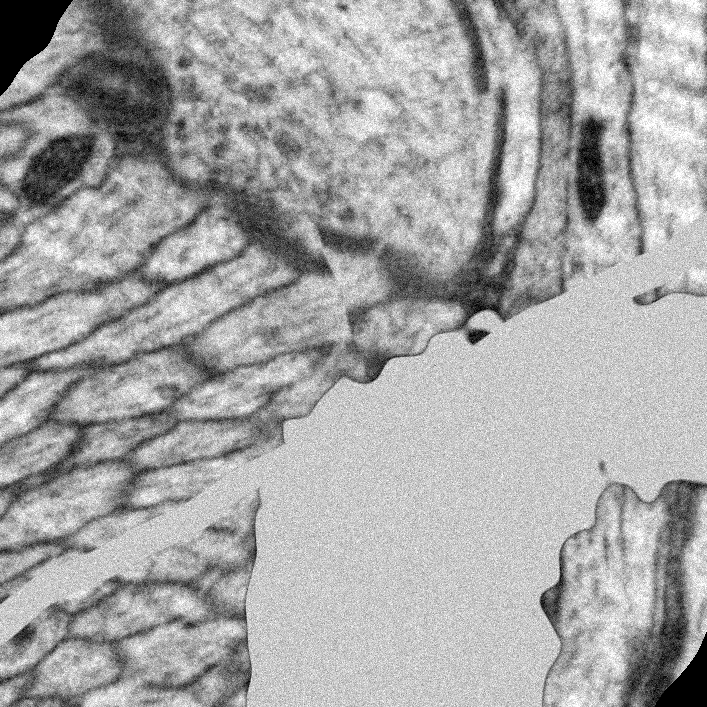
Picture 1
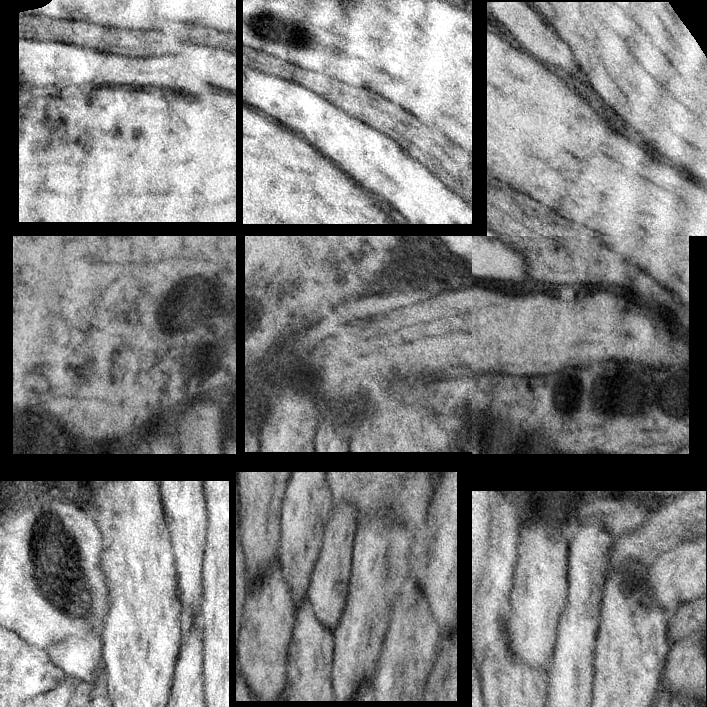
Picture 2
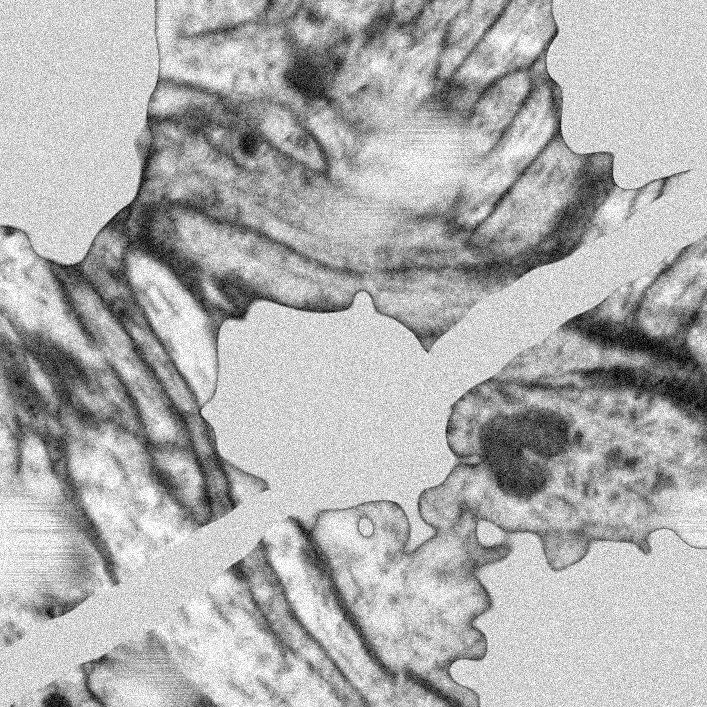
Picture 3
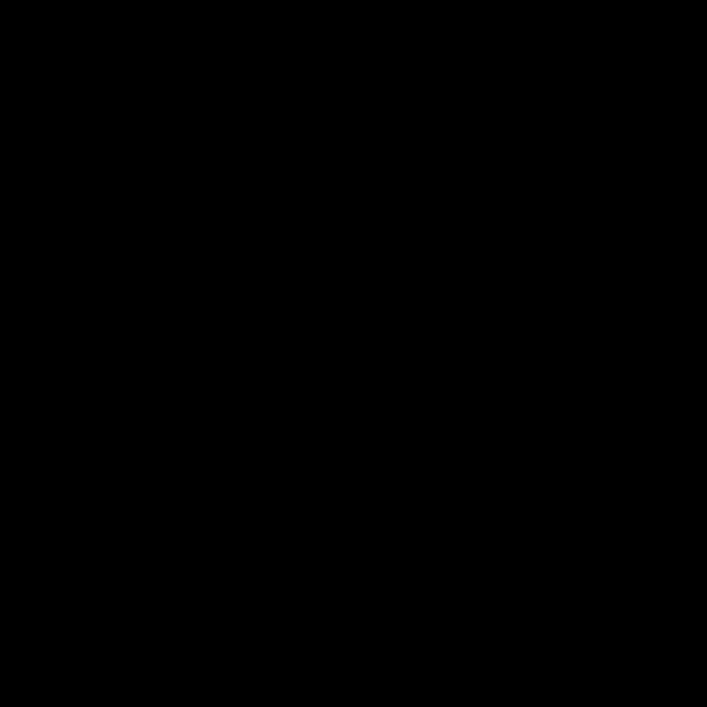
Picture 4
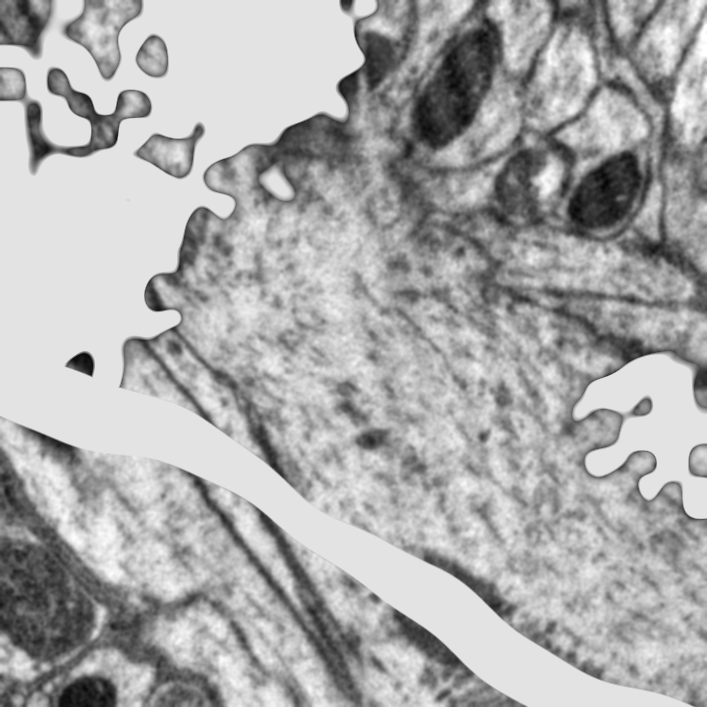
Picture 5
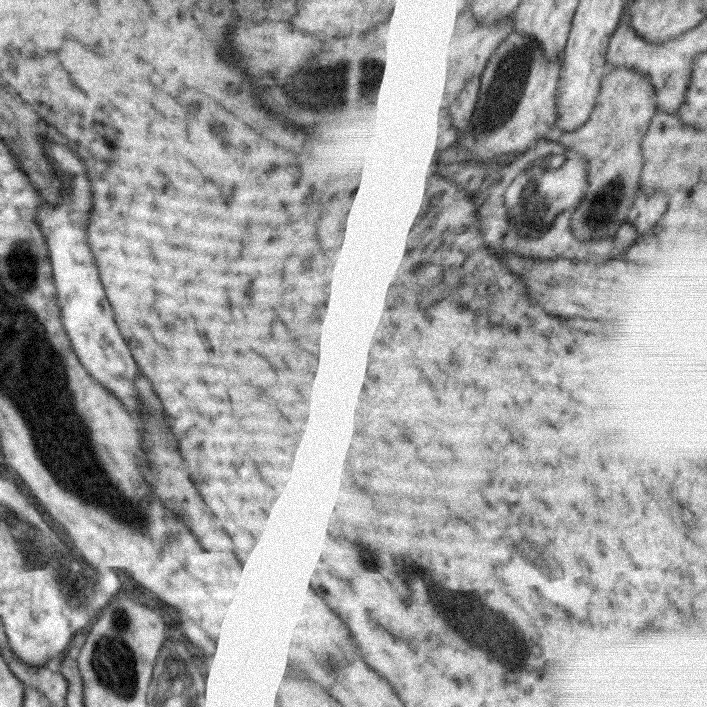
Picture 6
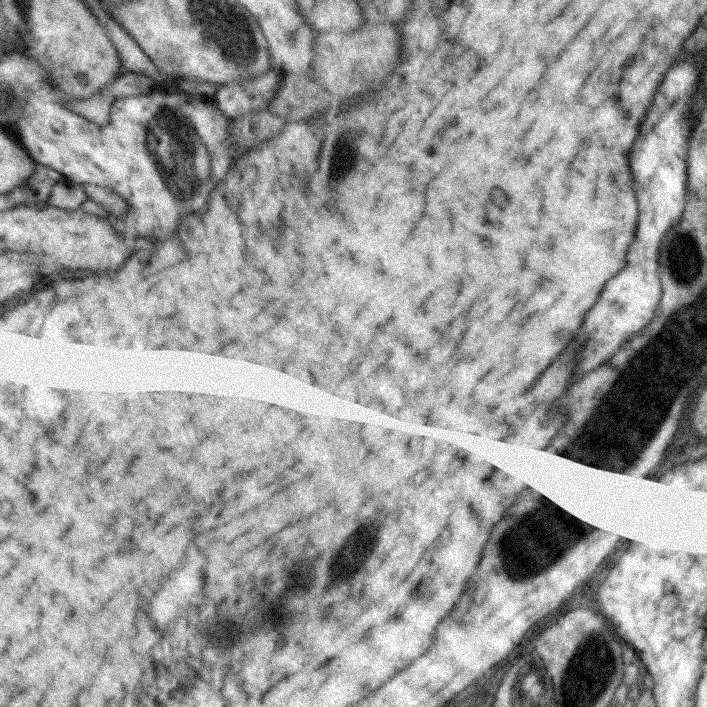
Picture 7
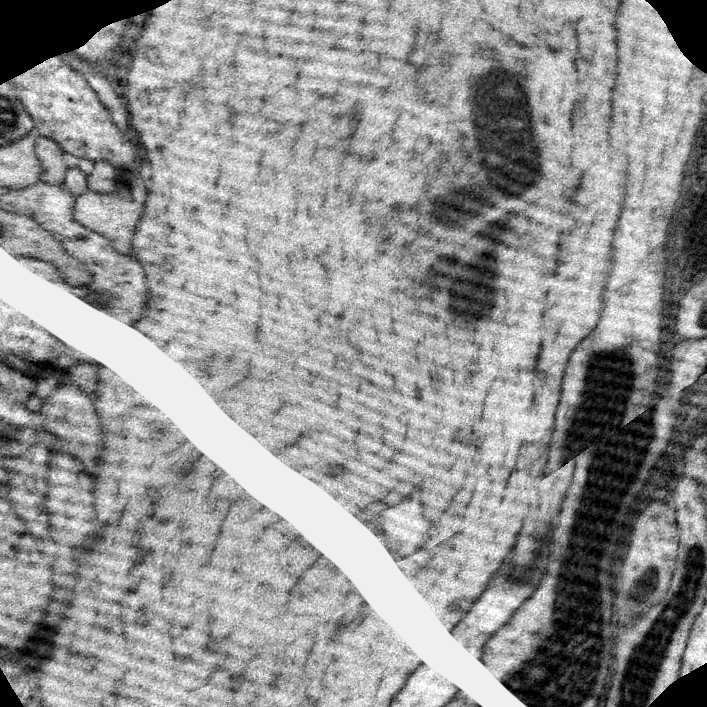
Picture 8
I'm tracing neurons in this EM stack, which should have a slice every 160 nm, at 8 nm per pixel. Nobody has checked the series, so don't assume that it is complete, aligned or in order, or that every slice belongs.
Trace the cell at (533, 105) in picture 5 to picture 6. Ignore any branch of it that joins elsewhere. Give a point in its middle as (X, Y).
(586, 60)

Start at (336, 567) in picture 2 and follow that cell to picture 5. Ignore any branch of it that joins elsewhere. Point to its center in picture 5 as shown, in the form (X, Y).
(523, 18)

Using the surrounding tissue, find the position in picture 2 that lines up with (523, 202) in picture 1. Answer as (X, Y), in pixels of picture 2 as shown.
(314, 120)

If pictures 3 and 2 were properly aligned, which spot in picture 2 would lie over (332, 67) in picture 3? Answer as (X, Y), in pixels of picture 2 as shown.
(499, 619)

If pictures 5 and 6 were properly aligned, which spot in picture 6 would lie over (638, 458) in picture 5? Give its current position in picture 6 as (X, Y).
(614, 459)

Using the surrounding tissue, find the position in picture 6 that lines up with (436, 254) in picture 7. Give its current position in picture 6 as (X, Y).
(235, 274)

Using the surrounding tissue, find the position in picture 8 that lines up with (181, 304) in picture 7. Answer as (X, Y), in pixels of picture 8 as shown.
(226, 239)

